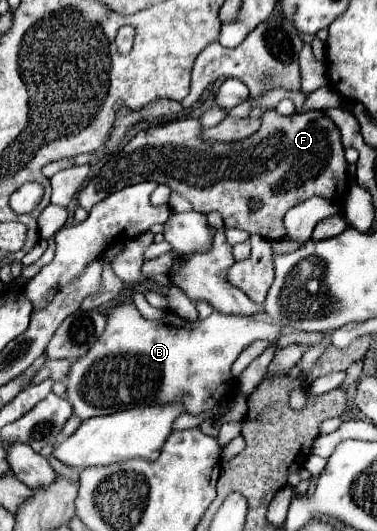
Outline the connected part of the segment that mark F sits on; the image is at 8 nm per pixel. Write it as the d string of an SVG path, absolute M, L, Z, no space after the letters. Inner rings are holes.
M267 111L261 129L235 147L215 147L211 141L203 141L201 133L199 119L181 119L139 131L79 193L79 207L91 211L95 203L127 185L155 181L179 191L199 213L219 211L227 229L235 227L277 241L285 237L283 215L291 207L315 195L337 201L347 191L341 133L323 111L293 113L289 117ZM293 169L295 181L287 181Z

